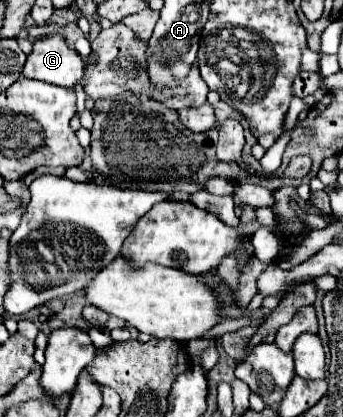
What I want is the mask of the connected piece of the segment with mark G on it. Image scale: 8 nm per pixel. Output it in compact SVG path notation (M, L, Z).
M52 34L34 42L22 74L32 80L72 88L82 78L84 60L70 48L60 34Z

